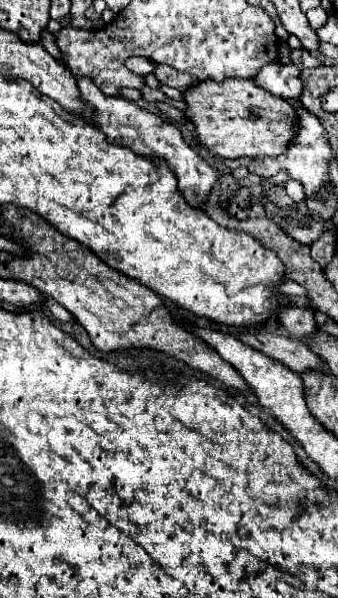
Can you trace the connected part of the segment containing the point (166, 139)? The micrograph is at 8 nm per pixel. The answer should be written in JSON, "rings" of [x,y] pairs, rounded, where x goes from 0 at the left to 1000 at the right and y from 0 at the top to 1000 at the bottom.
{"rings":[[[228,129],[228,139],[240,145],[240,159],[251,169],[263,169],[275,179],[281,179],[281,189],[275,189],[275,206],[287,212],[299,212],[299,219],[322,229],[328,239],[352,239],[364,246],[382,246],[393,256],[417,259],[417,263],[435,263],[453,276],[470,276],[470,269],[494,269],[500,279],[512,283],[524,303],[530,303],[530,319],[541,326],[541,333],[577,346],[577,349],[607,349],[607,339],[612,339],[612,329],[624,326],[636,306],[654,299],[654,286],[636,283],[630,276],[618,276],[583,253],[571,253],[547,232],[536,229],[536,219],[476,199],[470,192],[411,179],[405,172],[393,169],[376,169],[364,162],[317,162],[305,159],[257,129],[251,132],[234,132]]]}

